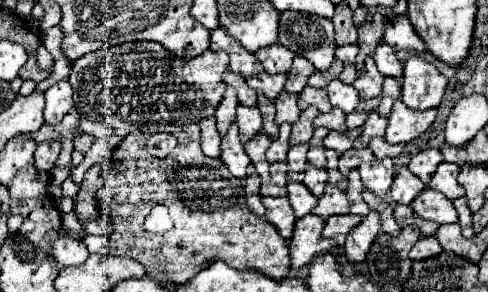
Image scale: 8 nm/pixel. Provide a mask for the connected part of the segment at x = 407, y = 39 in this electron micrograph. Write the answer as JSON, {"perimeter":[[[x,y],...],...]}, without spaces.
{"perimeter":[[[397,16],[395,20],[389,22],[387,30],[385,30],[385,36],[383,40],[393,46],[395,50],[401,50],[401,48],[407,48],[407,50],[417,50],[417,52],[425,52],[425,44],[421,42],[421,38],[417,36],[417,32],[413,30],[411,22],[407,20],[407,16]]]}

